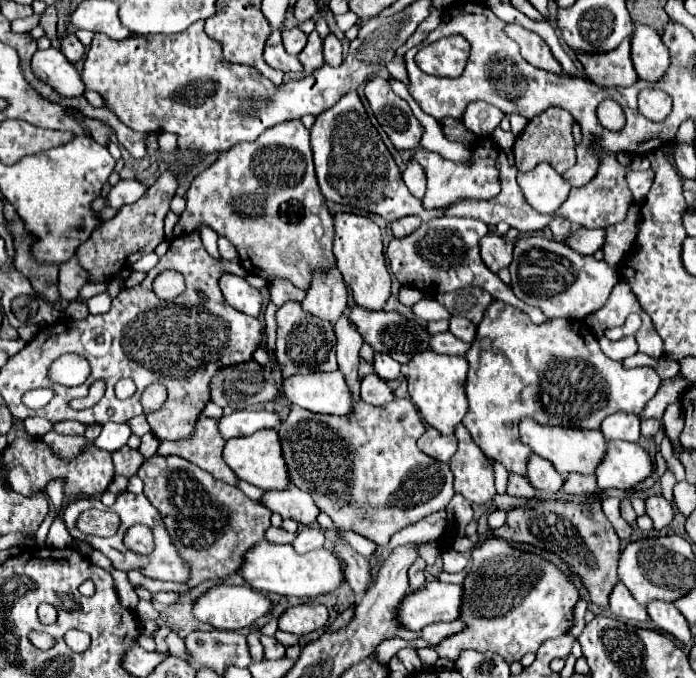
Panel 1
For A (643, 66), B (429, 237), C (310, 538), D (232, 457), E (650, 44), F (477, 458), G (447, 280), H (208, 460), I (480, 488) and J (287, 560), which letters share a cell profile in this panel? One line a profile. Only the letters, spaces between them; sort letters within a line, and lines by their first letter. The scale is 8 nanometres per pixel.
A E
B G
C
D
F I
H
J

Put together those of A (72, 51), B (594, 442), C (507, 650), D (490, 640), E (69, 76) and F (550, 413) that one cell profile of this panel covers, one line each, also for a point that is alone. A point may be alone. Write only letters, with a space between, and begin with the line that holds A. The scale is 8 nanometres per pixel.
A
B
C D
E
F

